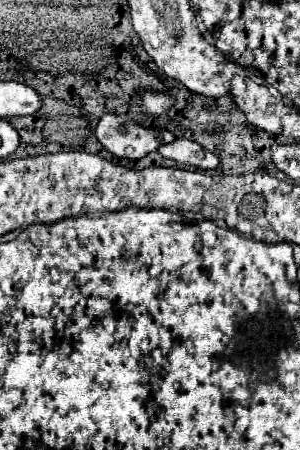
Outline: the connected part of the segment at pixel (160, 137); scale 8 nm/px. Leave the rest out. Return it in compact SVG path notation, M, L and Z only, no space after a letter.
M106 114L96 126L96 138L112 156L140 160L158 150L162 144L172 142L174 134L168 130L150 130L134 124L126 114Z

